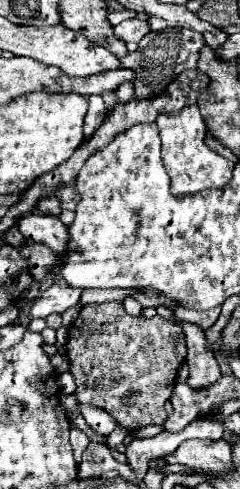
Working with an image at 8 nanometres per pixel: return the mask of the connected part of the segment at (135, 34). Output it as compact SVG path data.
M133 18L117 24L113 30L115 30L115 36L123 42L139 42L145 34L149 34L149 24L145 20Z

